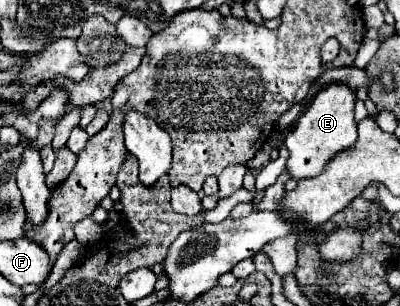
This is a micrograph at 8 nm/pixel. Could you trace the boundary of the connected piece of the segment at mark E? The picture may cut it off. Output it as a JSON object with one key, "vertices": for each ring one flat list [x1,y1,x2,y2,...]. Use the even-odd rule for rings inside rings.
{"vertices":[[330,83,302,111,296,125,294,127,290,125,284,145,290,151,288,171,292,179,300,181,300,179,318,175,328,159,332,159,336,153,356,143,358,133,356,133,356,121,354,121,354,101,356,101,356,95,350,87,346,87,344,83]]}

